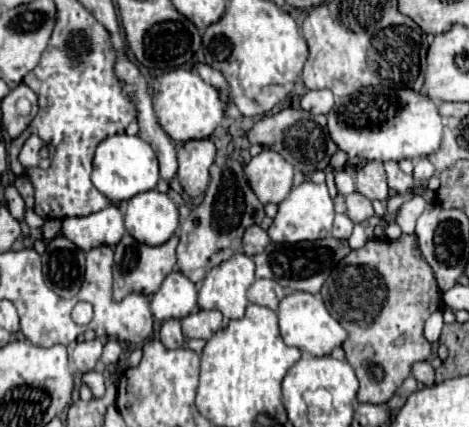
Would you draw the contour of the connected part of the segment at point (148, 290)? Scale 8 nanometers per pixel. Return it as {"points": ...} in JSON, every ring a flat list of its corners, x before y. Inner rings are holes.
{"points":[[125,234,121,242,115,246,115,262,113,262,113,298,119,302,127,294,145,294,151,296,159,290,165,276,175,266,175,248,179,244,177,236,171,236,161,246,147,246,137,242,133,236]]}

